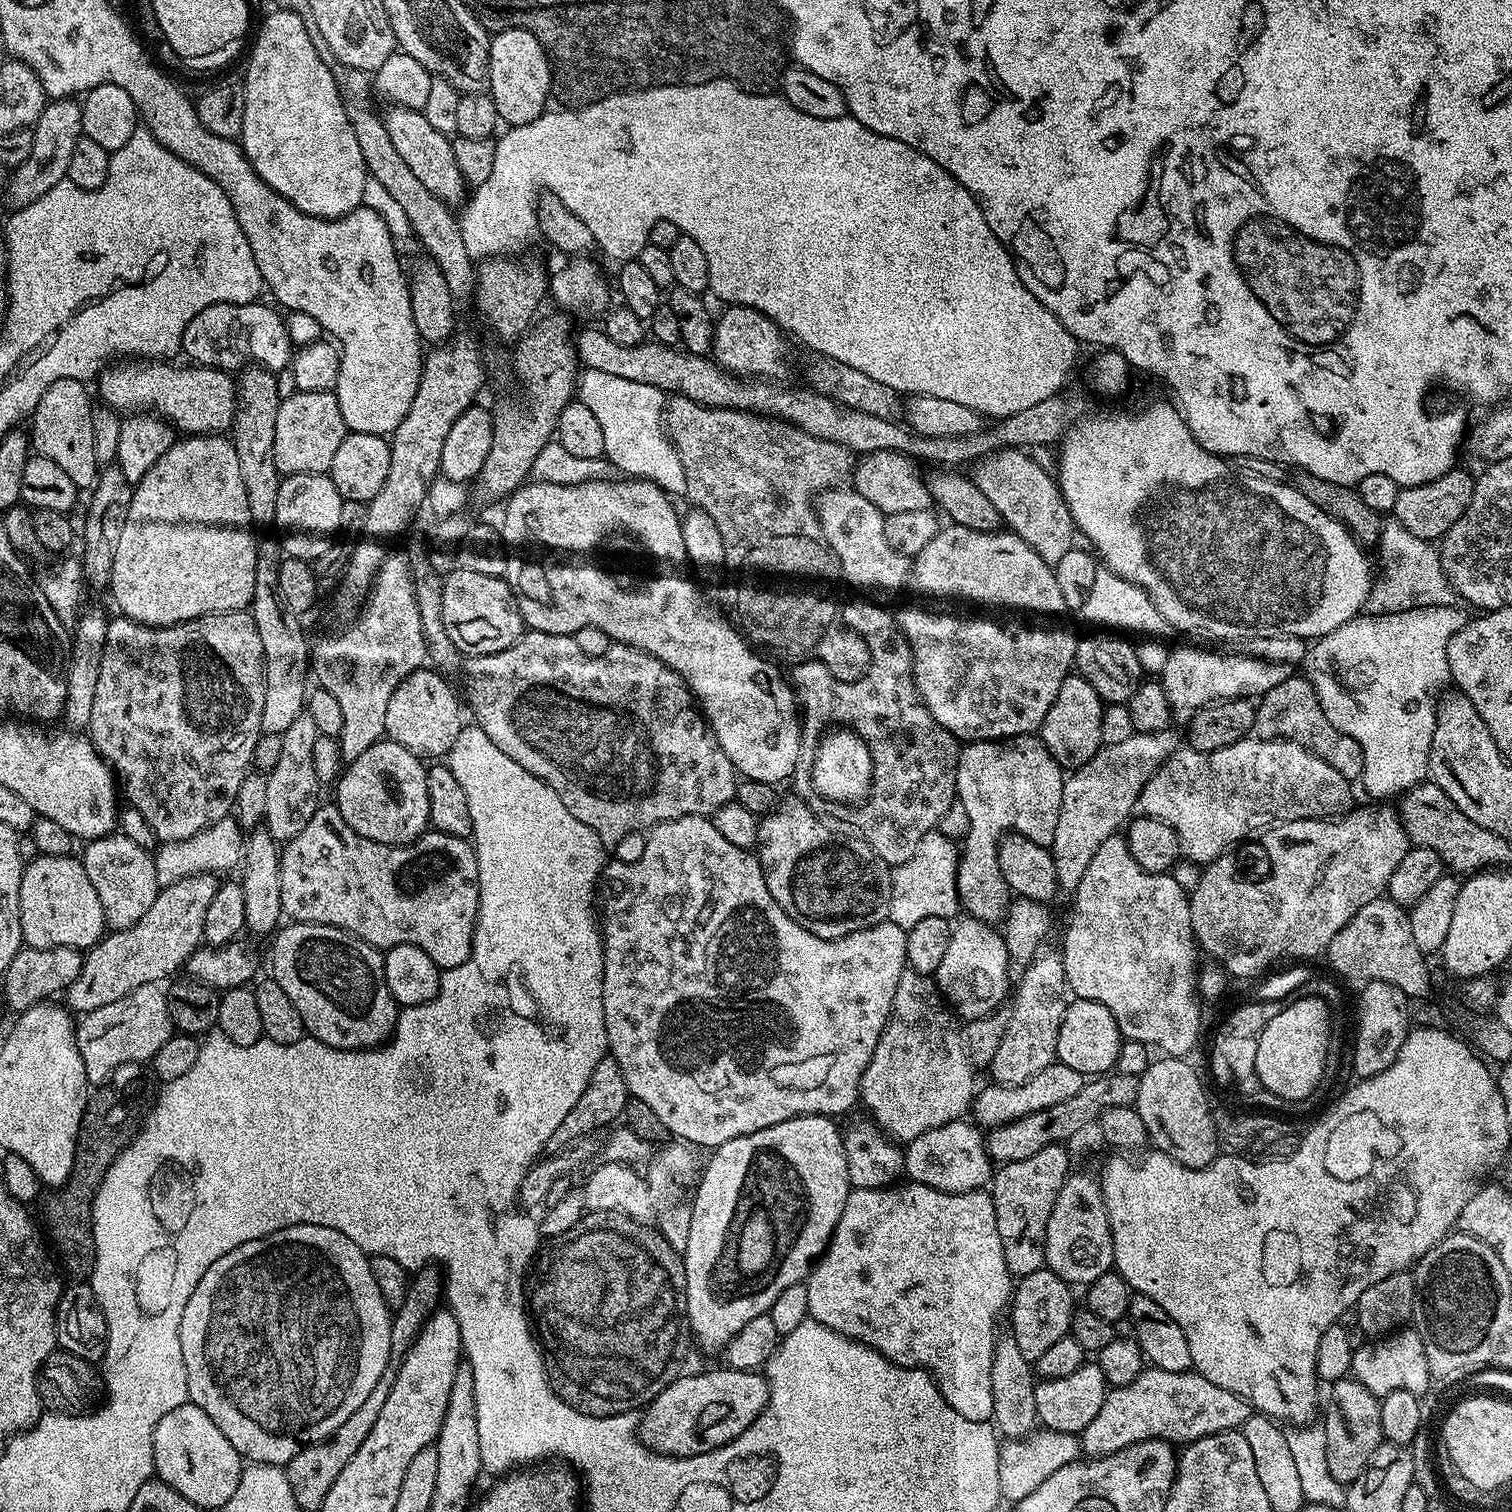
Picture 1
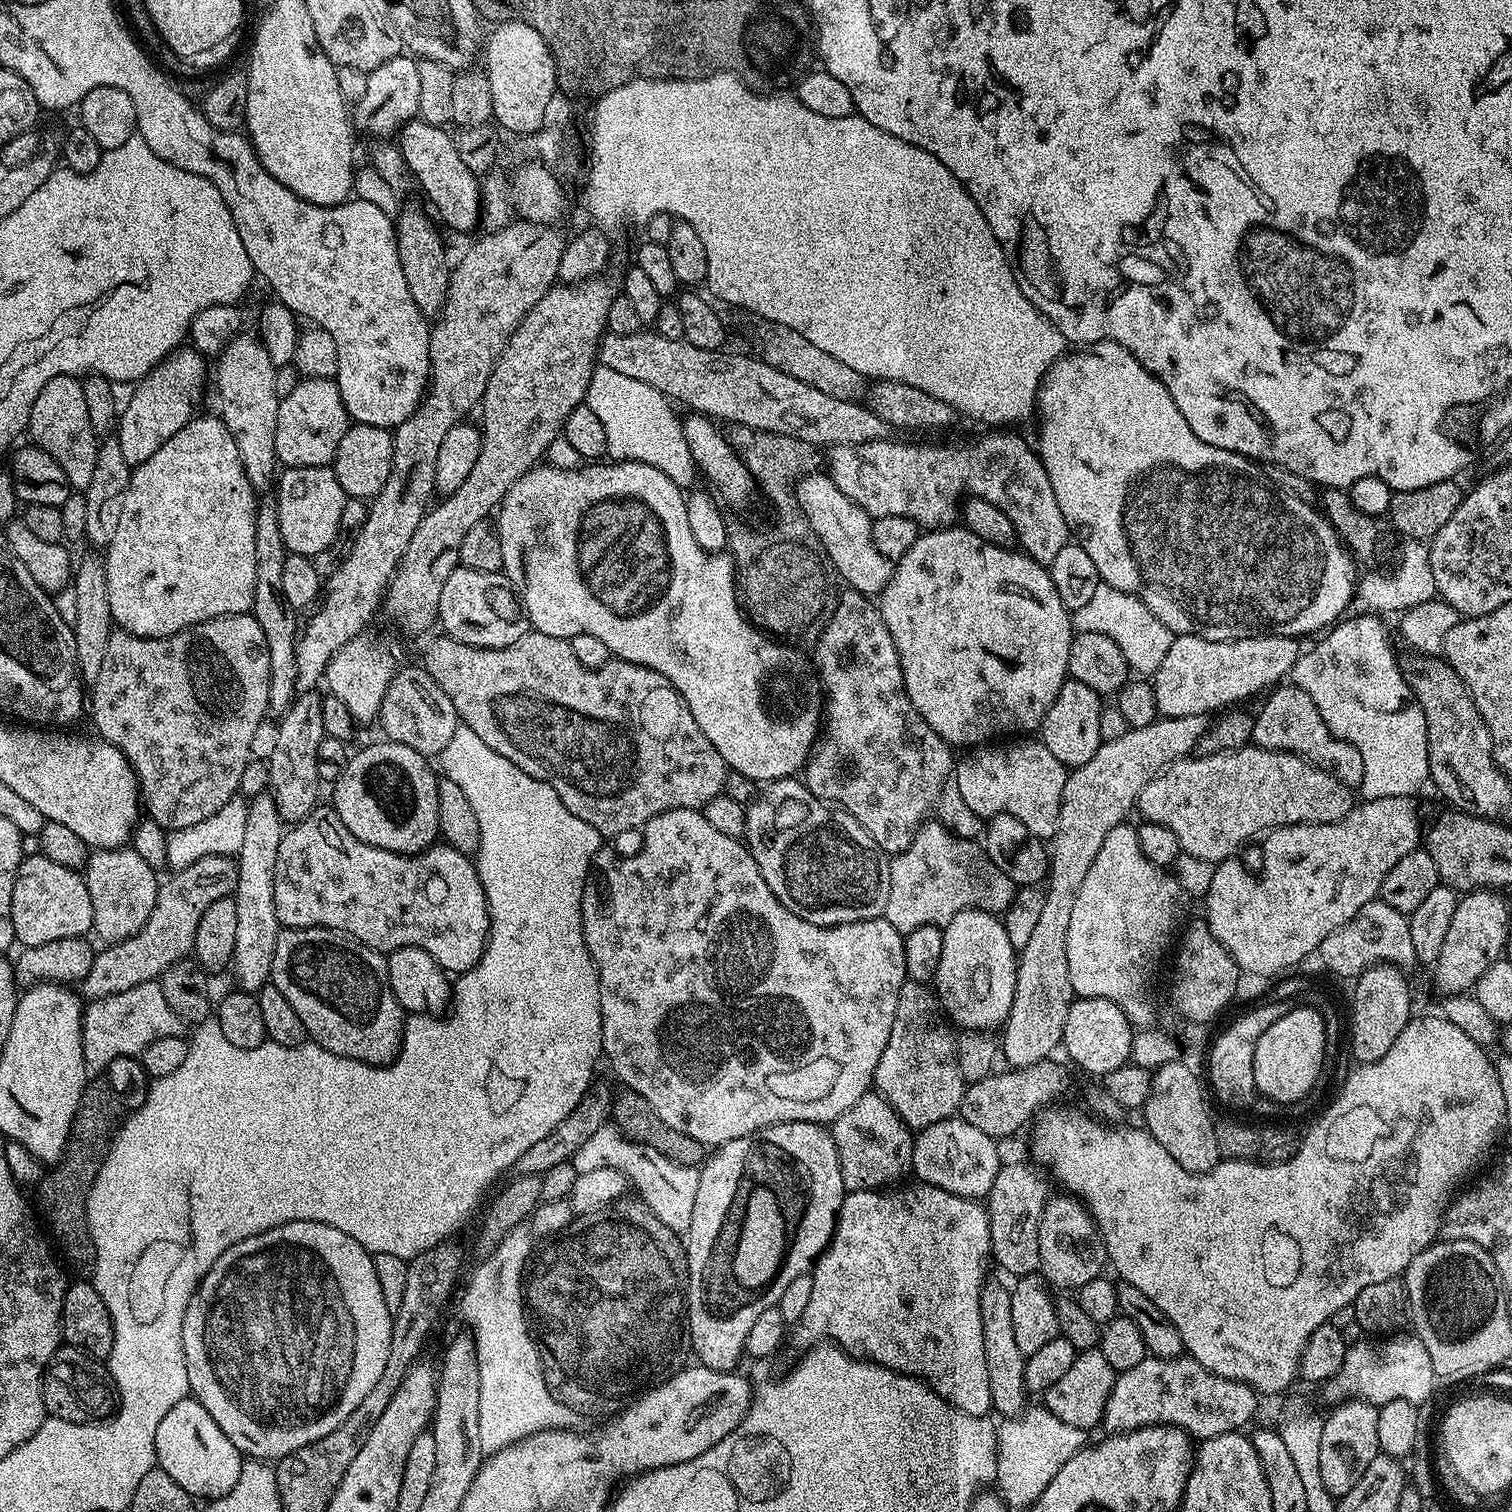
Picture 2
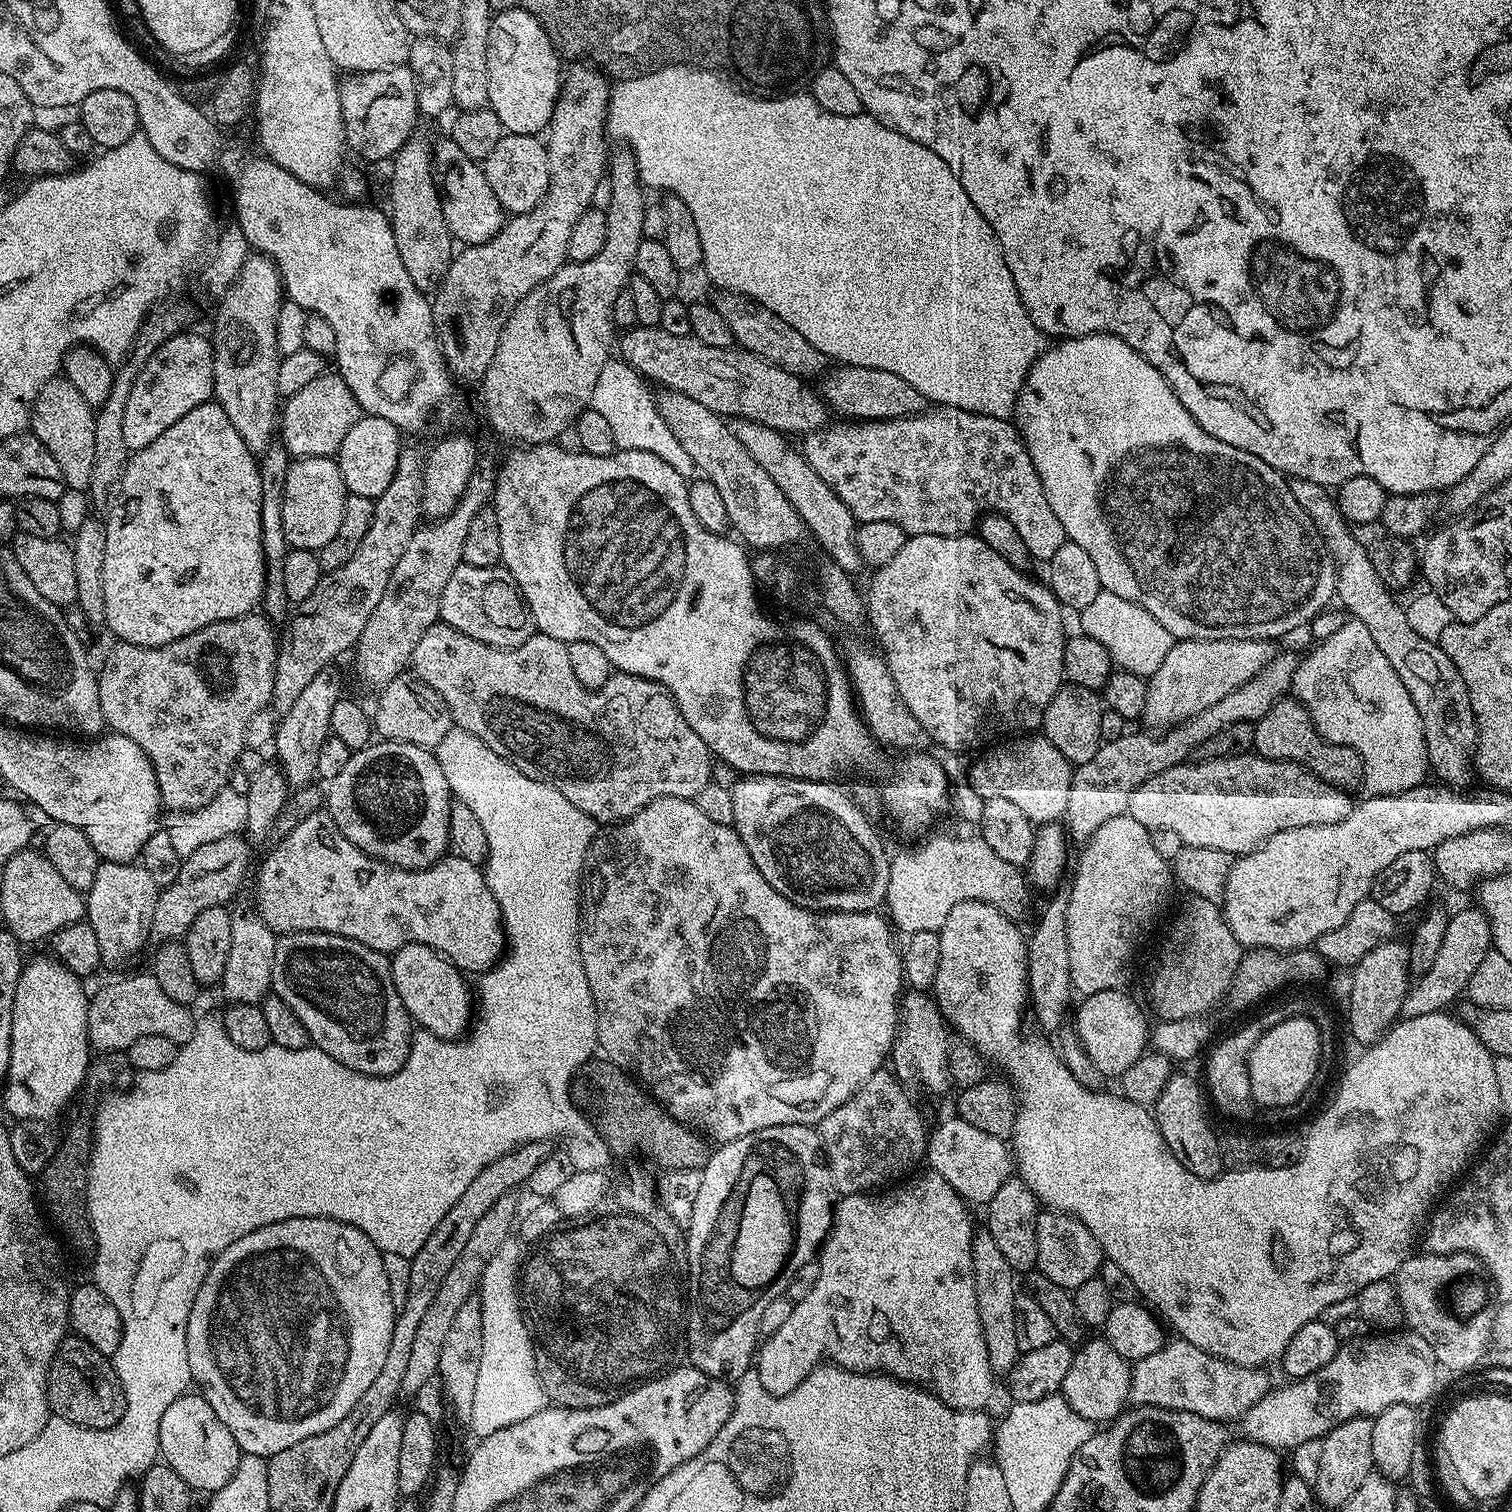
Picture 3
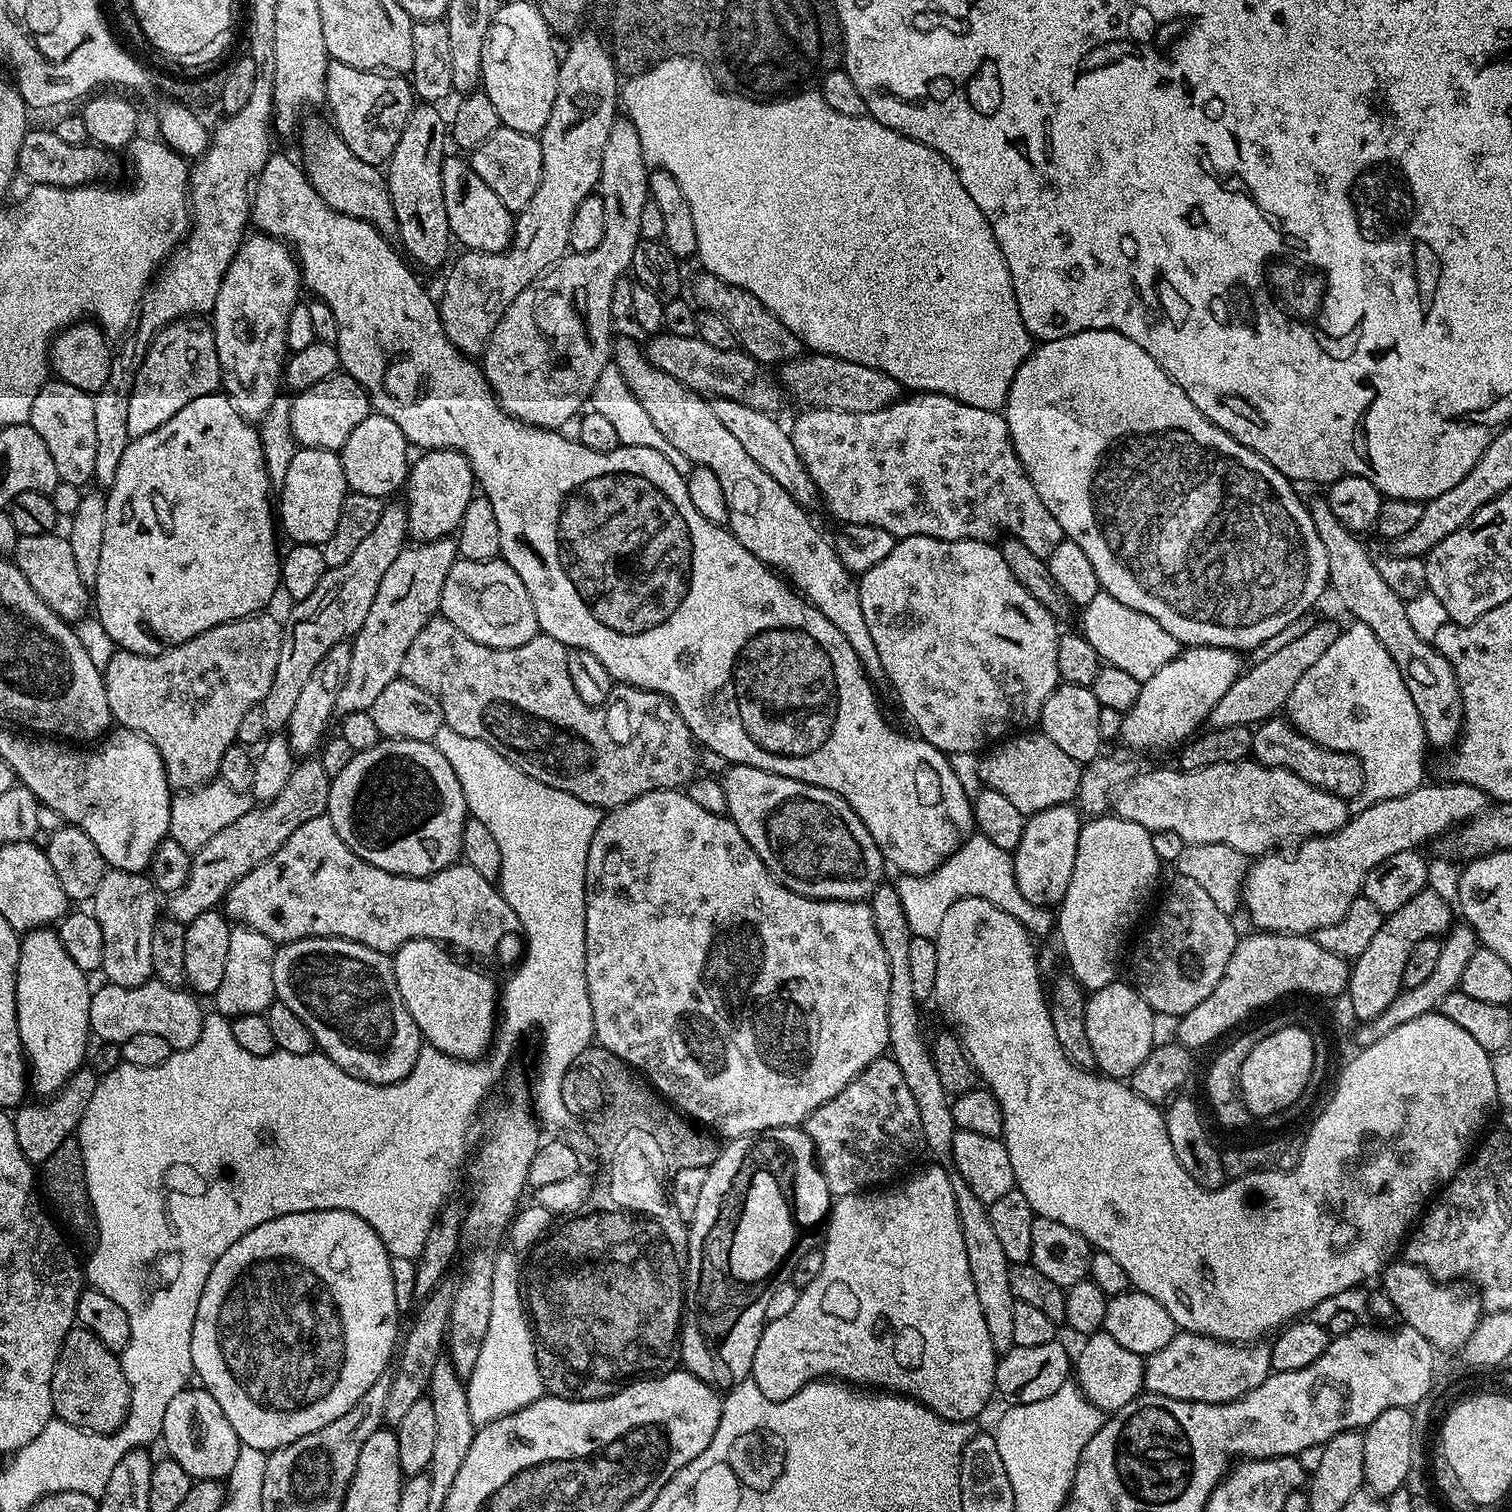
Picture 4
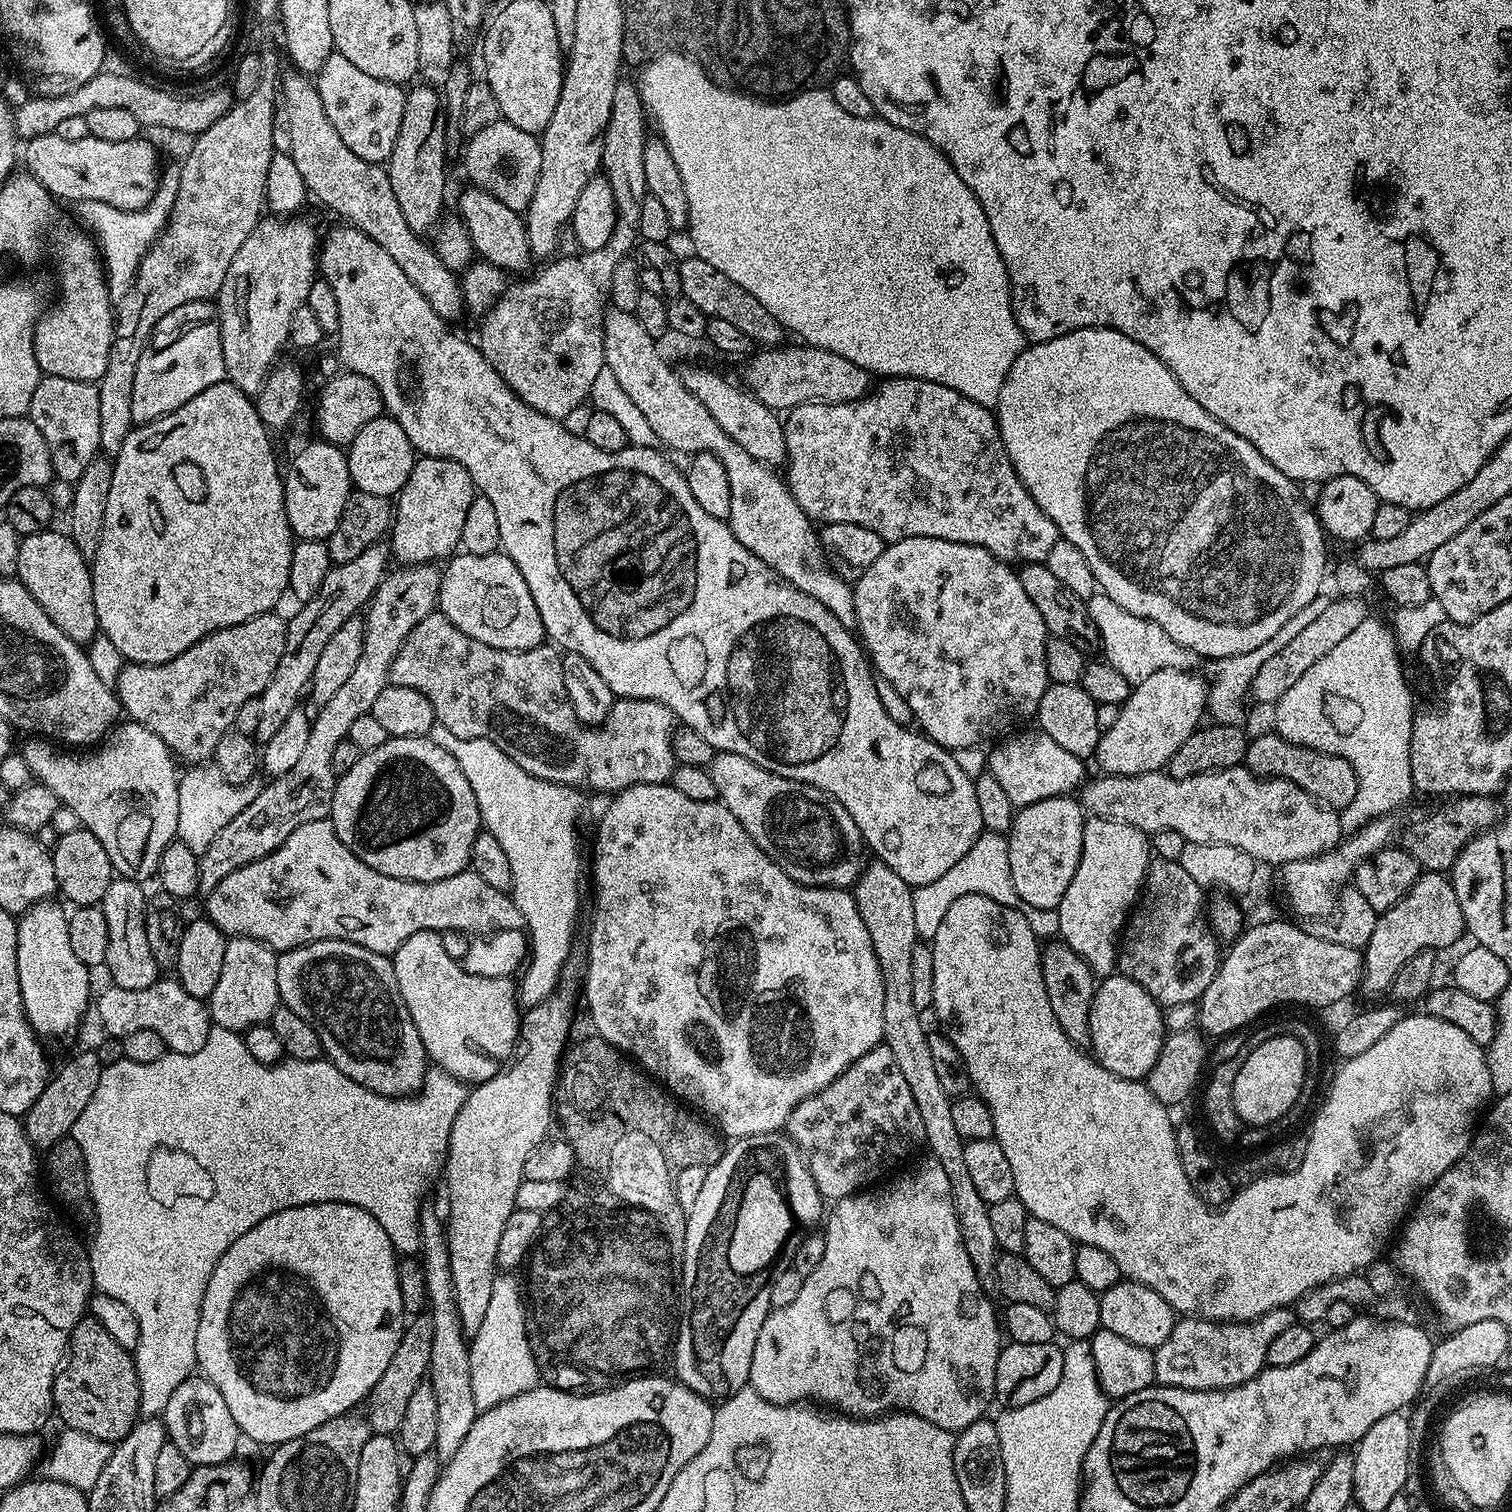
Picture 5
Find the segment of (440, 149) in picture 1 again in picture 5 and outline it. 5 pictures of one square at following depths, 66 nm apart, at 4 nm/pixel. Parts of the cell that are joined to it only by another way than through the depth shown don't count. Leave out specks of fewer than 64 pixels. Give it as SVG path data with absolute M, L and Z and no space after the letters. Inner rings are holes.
M475 186L468 189L460 196L459 219L463 220L466 230L472 239L475 255L481 261L492 264L495 268L503 268L505 273L520 272L528 263L534 260L532 247L528 241L528 225L521 213L510 210L498 198L489 192L483 192Z

